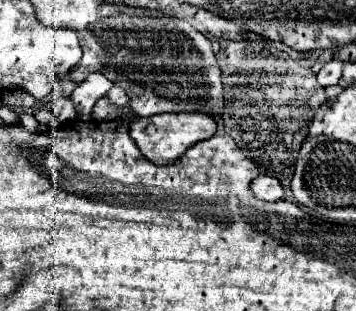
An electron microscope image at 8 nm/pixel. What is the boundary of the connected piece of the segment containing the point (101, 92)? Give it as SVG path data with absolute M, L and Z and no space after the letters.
M97 72L97 74L89 74L87 80L83 80L71 94L71 100L79 112L81 120L91 120L91 110L93 104L107 94L107 90L111 90L113 84L105 78L105 74Z

